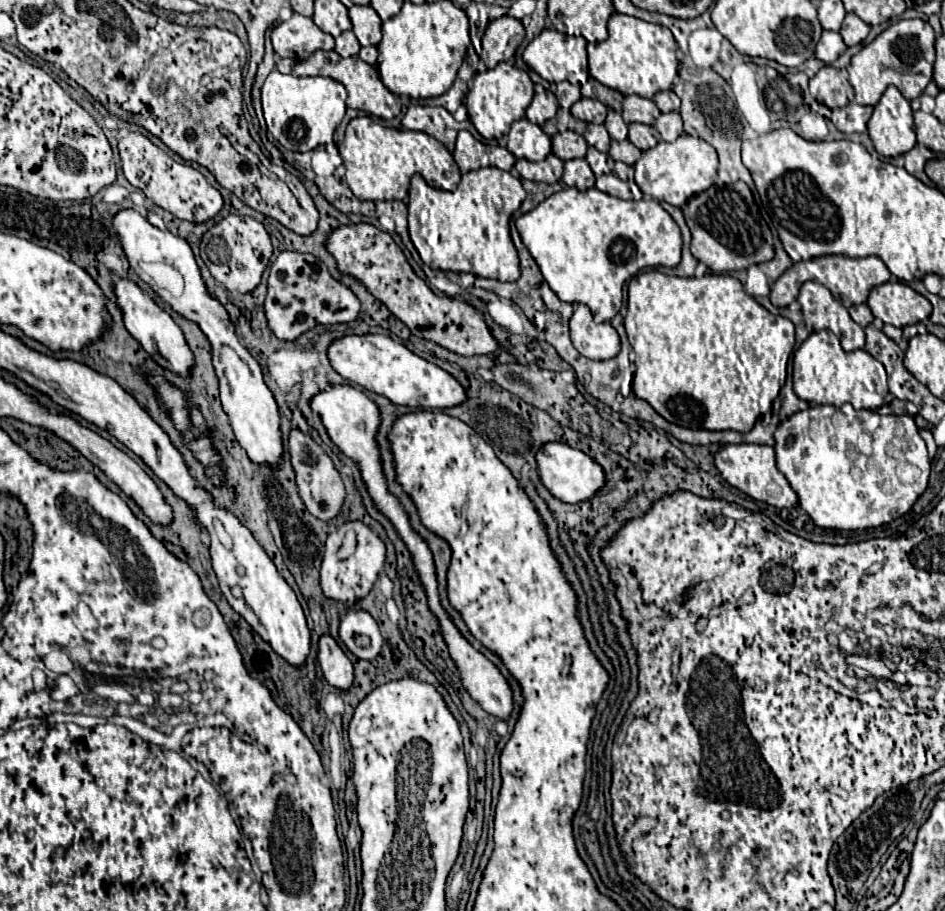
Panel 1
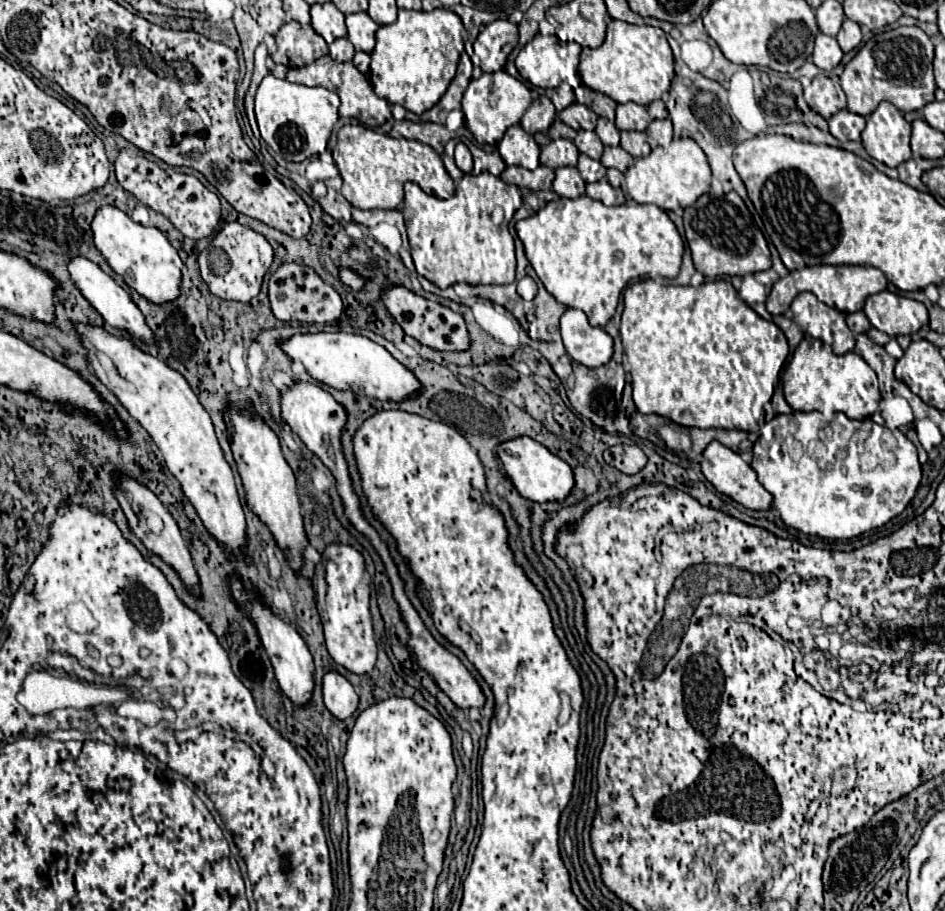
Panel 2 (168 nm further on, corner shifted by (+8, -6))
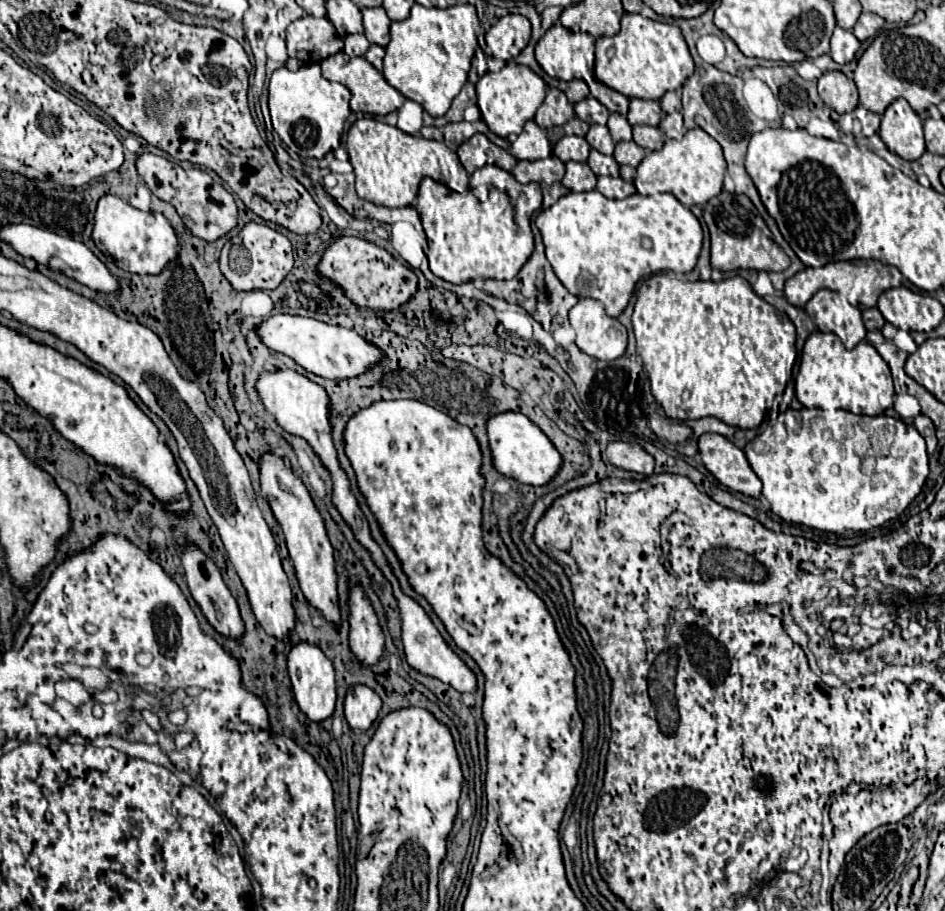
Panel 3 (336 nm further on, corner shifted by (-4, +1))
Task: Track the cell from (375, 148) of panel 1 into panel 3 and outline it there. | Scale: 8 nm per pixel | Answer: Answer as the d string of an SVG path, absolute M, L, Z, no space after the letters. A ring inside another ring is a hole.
M371 117L357 119L347 133L347 151L355 171L357 195L369 203L383 207L407 207L413 205L423 177L431 177L449 189L463 193L469 183L469 175L459 163L457 153L439 141L413 137L397 127L381 123Z

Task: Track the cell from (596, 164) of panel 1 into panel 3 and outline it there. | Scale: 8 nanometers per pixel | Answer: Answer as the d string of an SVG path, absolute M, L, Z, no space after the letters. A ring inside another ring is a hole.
M591 149L591 155L589 155L587 163L589 163L589 167L593 169L595 175L619 177L619 165L617 165L617 161L615 161L613 157L609 157L609 155L603 155L603 153Z

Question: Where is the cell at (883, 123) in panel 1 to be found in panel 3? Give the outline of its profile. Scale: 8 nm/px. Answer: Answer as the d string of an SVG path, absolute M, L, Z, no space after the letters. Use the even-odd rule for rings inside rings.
M895 99L885 109L879 125L879 137L889 151L907 161L915 161L925 153L921 119L905 99Z

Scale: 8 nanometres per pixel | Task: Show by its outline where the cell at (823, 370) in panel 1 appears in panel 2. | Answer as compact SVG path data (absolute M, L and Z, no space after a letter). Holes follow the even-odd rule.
M805 336L793 352L793 358L783 372L783 392L793 410L819 410L823 414L843 412L845 416L855 420L865 420L875 414L881 400L877 374L859 354L847 352L843 356L837 356L827 344L811 336Z

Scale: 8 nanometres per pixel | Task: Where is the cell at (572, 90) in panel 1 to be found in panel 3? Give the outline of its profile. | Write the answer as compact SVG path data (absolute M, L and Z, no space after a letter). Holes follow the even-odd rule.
M573 79L573 81L567 83L565 95L567 95L567 99L569 99L571 103L577 103L577 101L581 101L581 99L585 99L585 97L589 95L589 87L587 87L585 81L577 81L577 79Z

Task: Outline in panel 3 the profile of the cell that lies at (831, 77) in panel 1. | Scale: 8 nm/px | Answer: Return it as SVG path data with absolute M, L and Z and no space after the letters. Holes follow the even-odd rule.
M827 71L819 79L819 97L837 113L853 111L859 105L859 95L853 80L841 71Z

